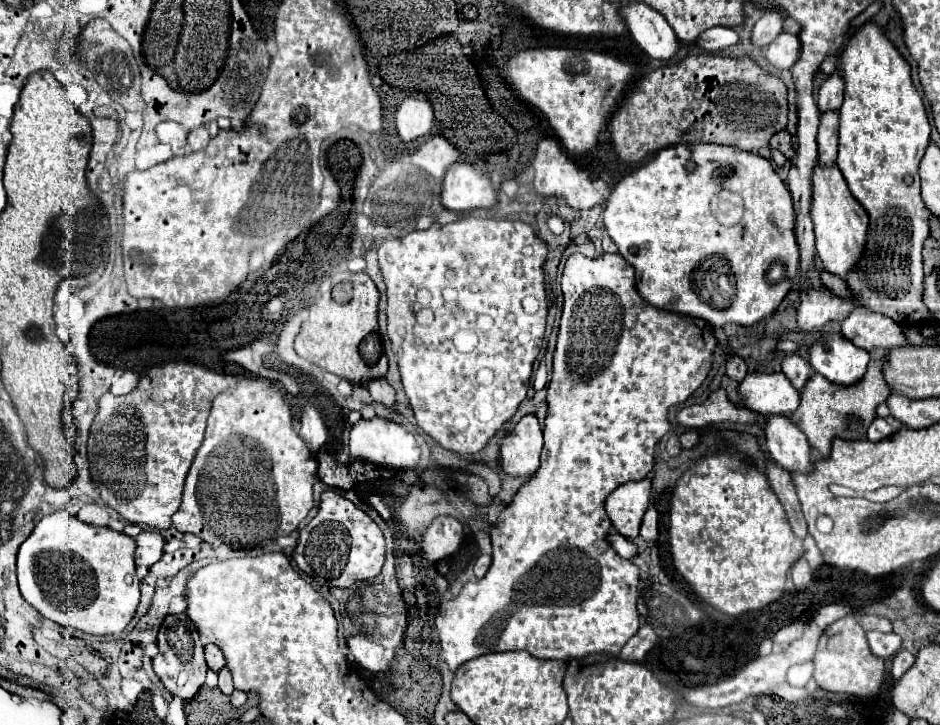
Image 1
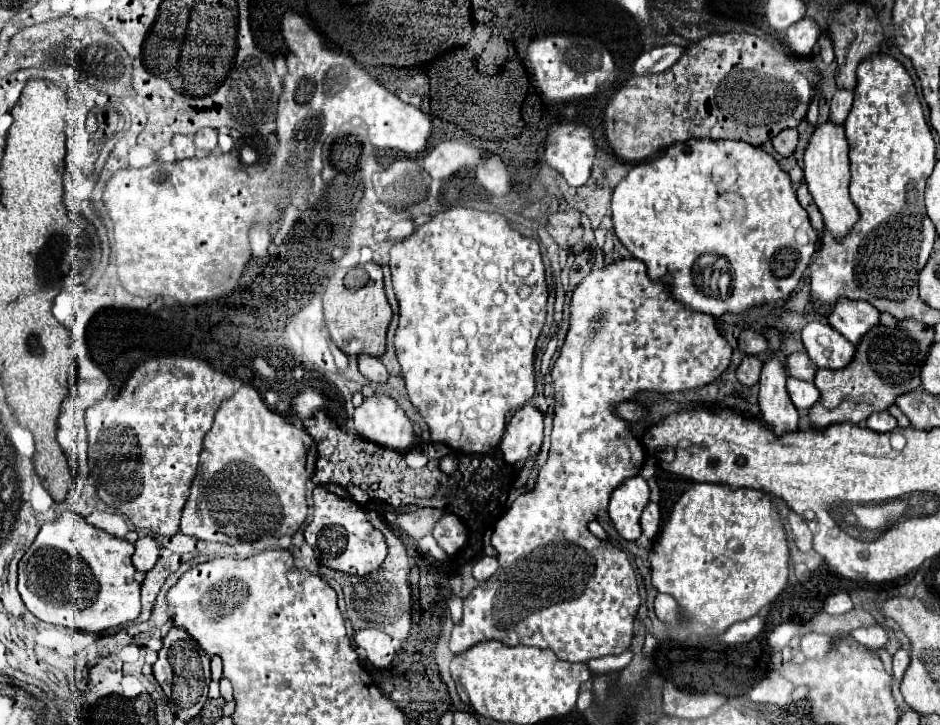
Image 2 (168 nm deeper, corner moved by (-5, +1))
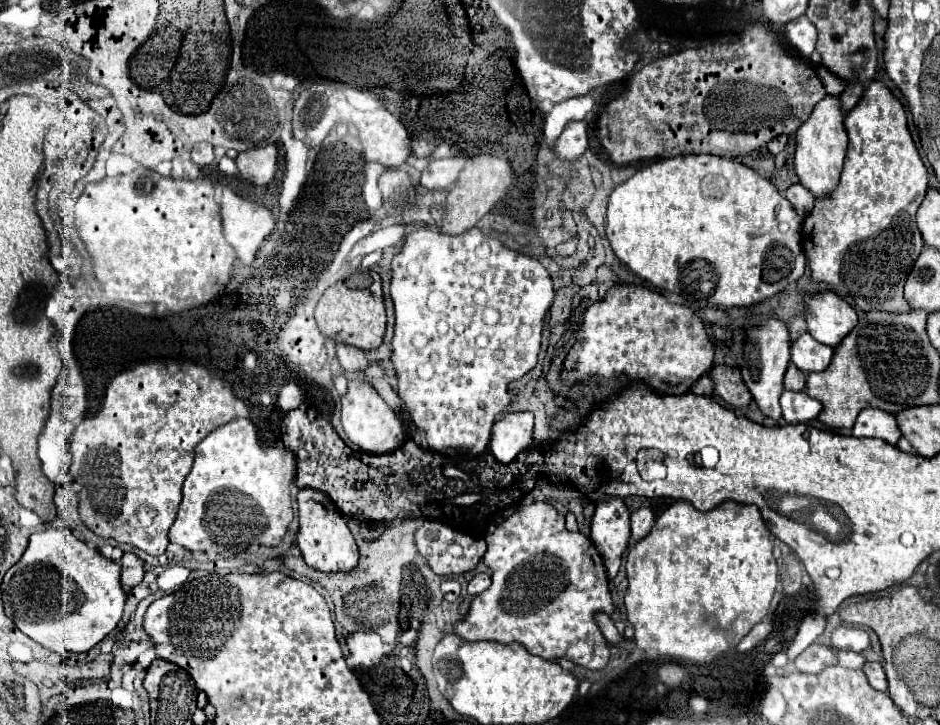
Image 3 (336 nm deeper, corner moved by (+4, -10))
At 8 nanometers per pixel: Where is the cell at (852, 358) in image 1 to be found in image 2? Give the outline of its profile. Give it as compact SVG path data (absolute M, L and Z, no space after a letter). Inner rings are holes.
M812 321L802 329L802 343L808 357L826 369L840 369L852 361L856 347L822 321Z

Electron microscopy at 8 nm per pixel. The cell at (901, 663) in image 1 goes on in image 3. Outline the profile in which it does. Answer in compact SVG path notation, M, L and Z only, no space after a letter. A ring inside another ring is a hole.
M869 662L869 664L865 664L863 672L867 674L869 684L871 684L875 690L887 692L887 676L885 676L885 670L883 670L883 664L881 664L881 662Z

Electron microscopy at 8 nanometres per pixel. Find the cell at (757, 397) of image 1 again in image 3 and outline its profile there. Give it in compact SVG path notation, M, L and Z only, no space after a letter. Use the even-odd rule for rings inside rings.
M785 390L781 394L781 410L783 410L783 418L789 424L799 424L799 422L815 420L817 414L821 412L821 404L809 398L805 392Z

